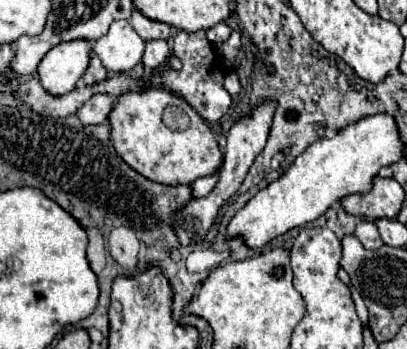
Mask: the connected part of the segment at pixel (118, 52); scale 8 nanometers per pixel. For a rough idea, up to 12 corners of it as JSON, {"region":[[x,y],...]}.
{"region":[[126,20],[94,42],[110,72],[132,70],[144,40]]}

